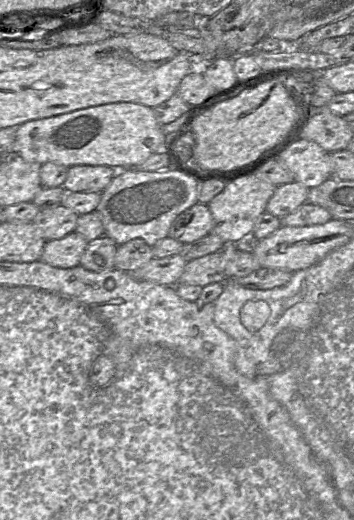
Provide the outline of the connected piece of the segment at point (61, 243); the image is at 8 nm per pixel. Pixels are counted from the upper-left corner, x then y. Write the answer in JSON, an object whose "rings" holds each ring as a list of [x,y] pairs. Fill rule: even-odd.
{"rings":[[[77,232],[47,241],[39,260],[58,268],[73,268],[80,265],[88,240]]]}

